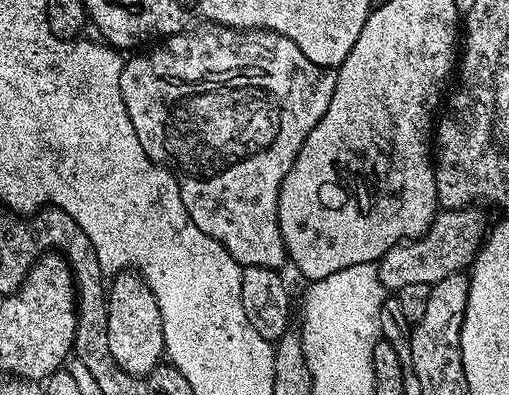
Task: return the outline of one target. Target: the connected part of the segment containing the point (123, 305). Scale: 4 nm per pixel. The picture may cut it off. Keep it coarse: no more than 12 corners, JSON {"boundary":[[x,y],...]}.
{"boundary":[[125,270],[107,288],[110,353],[146,377],[166,355],[158,301]]}

